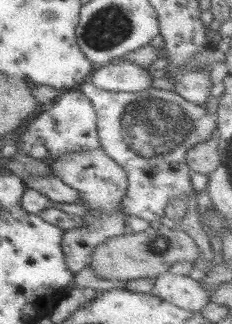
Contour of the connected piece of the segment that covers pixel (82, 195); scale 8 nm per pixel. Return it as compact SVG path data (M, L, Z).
M102 148L63 154L54 160L49 160L47 164L55 176L79 192L77 202L90 207L90 212L82 217L84 224L63 231L61 245L63 255L69 271L76 274L84 267L88 267L92 251L97 245L109 237L124 233L123 222L126 215L120 205L128 188L128 177L126 171Z

